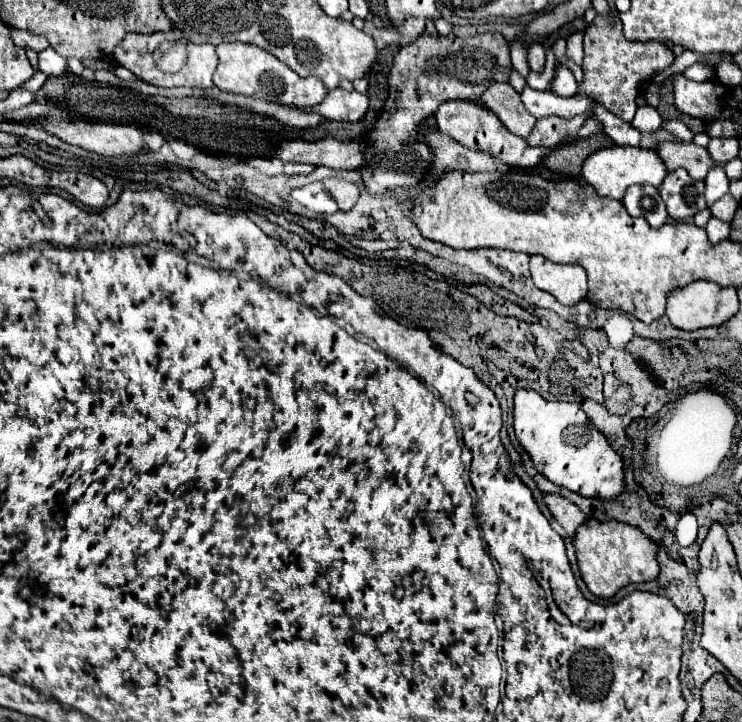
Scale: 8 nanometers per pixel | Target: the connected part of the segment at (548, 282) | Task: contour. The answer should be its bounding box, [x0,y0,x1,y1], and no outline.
[531,254,587,306]

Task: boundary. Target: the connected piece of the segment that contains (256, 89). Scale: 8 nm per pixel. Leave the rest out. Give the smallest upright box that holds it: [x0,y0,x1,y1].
[213,42,329,106]

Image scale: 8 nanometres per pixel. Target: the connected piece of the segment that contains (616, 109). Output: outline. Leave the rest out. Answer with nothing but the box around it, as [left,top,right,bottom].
[579,12,673,122]

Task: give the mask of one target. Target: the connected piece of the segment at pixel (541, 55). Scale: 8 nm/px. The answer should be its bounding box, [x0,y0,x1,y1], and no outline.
[529,44,545,74]

